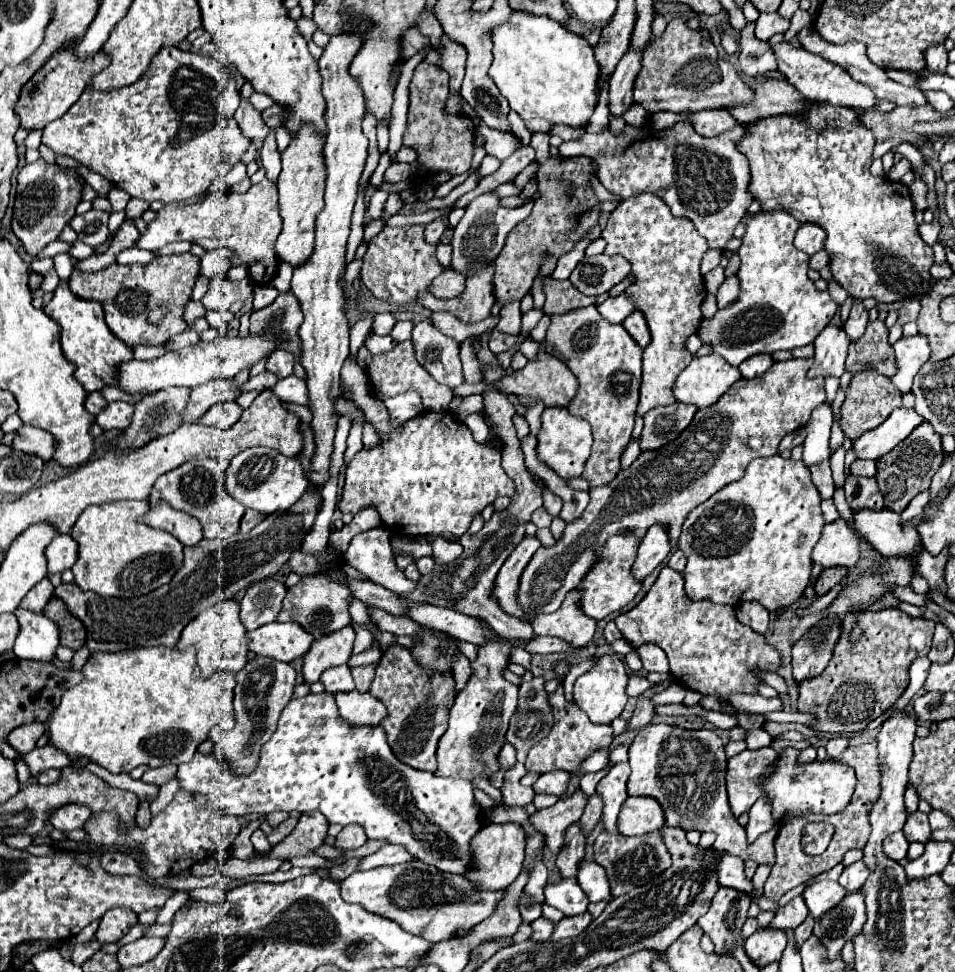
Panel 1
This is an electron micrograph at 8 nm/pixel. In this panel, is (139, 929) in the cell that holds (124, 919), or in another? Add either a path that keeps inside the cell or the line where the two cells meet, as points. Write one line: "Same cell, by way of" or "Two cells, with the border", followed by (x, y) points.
Two cells, with the border (117, 943), (139, 922)

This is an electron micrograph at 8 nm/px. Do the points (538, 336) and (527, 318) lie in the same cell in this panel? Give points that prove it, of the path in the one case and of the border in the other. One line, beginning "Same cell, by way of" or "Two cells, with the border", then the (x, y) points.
Two cells, with the border (530, 332), (532, 332), (532, 329), (536, 327), (538, 321), (540, 321), (540, 319), (545, 314)

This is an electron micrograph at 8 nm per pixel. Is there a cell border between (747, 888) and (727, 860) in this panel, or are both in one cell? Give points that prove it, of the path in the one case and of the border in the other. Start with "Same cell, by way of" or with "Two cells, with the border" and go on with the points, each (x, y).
Same cell, by way of (739, 875)

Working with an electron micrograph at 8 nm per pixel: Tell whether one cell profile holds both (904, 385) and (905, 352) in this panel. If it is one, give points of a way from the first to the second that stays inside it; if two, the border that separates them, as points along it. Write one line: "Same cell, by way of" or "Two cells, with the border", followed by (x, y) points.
Same cell, by way of (907, 369)

